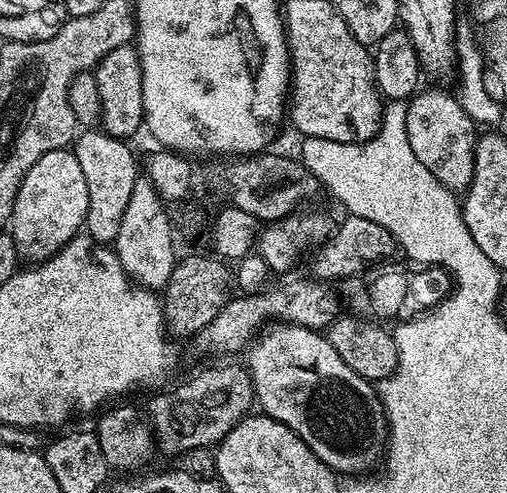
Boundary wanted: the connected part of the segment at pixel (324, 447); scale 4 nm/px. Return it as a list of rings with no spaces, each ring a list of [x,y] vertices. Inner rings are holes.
[[[275,322],[259,332],[246,356],[260,409],[289,426],[332,472],[367,474],[378,460],[380,463],[389,433],[376,385],[349,370],[322,331]]]

